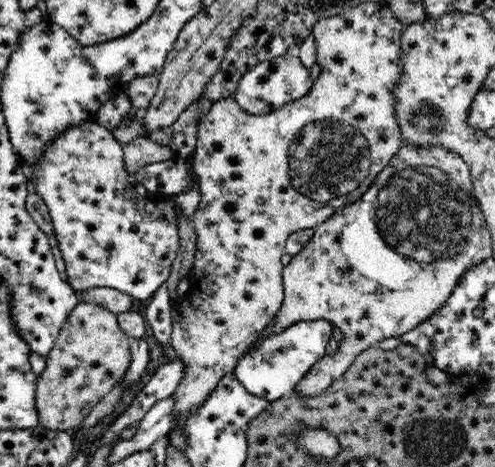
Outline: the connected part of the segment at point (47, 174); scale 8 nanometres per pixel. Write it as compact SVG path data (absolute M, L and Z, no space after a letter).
M86 120L79 124L80 125L76 125L76 127L66 129L64 133L60 133L60 135L58 135L58 137L49 144L49 146L45 149L45 152L33 164L21 161L24 174L27 176L29 191L38 195L38 198L42 198L44 204L48 206L59 250L61 251L63 260L65 261L65 279L67 280L67 283L71 285L72 289L75 289L76 291L86 291L92 288L111 287L112 289L117 289L119 292L126 293L126 295L132 297L134 301L150 299L150 297L158 291L158 287L164 284L168 279L172 264L177 256L179 248L177 213L184 212L184 214L188 214L191 219L194 211L198 209L200 201L202 201L202 194L200 193L199 188L199 178L195 176L193 169L191 169L192 159L185 159L189 161L190 174L192 174L192 179L190 179L192 180L192 185L190 185L190 189L188 189L188 191L182 191L182 193L171 195L155 194L148 191L144 186L142 186L142 184L138 183L135 174L130 173L125 168L123 160L123 146L114 140L112 133L103 129L98 122Z

